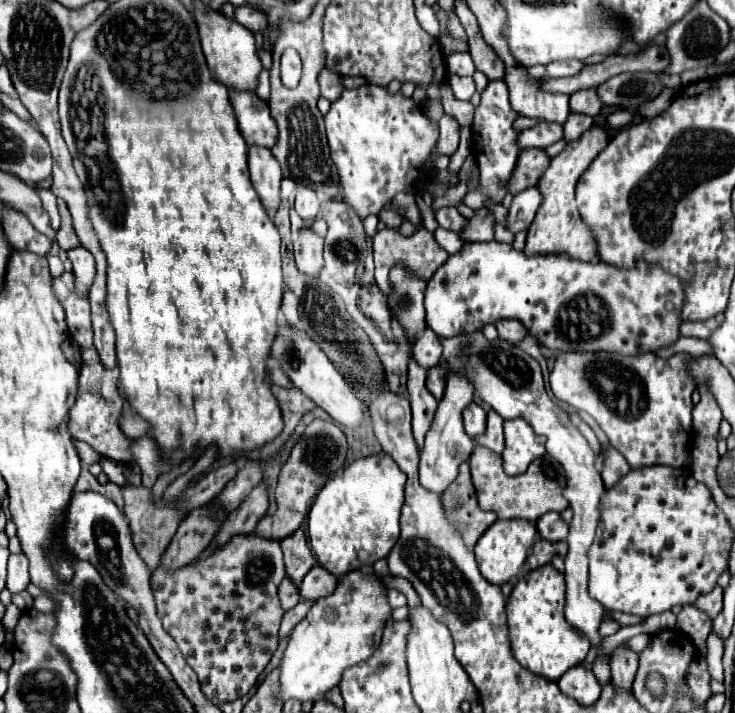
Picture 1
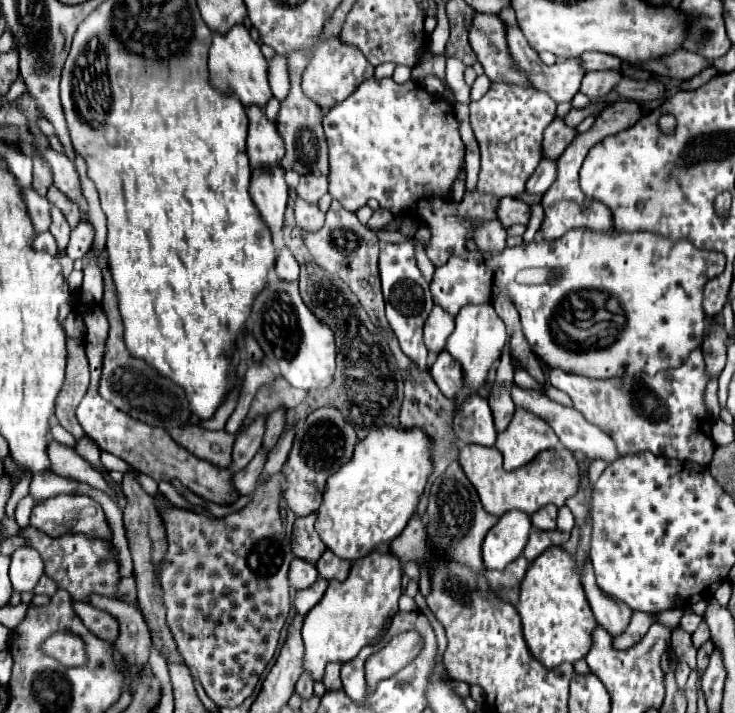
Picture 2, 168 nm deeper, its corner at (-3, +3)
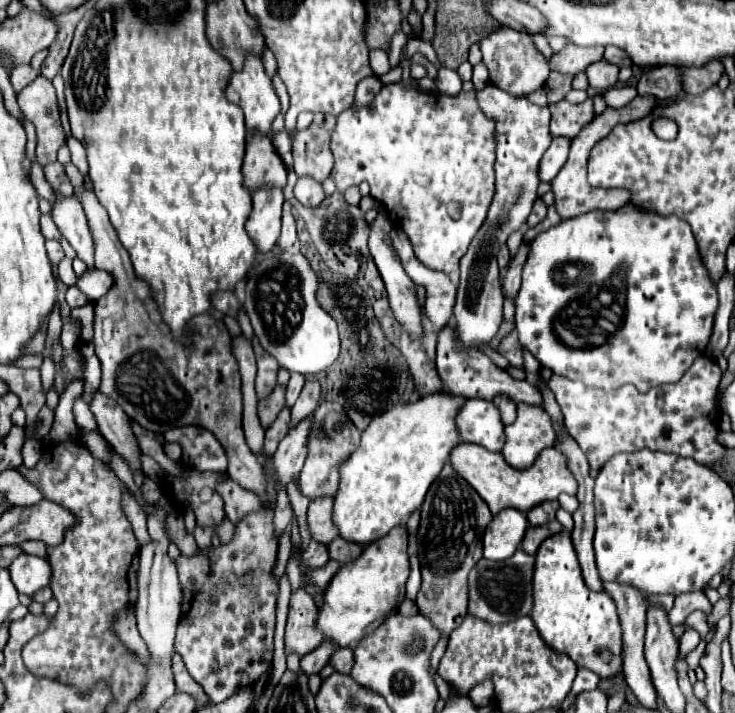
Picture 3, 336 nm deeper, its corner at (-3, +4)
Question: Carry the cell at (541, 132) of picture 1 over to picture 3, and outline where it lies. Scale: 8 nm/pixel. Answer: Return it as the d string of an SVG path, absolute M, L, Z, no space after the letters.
M614 86L614 88L608 88L604 92L604 98L606 98L606 104L608 106L614 106L614 108L622 108L626 106L628 102L632 102L632 98L636 96L636 88L634 86Z

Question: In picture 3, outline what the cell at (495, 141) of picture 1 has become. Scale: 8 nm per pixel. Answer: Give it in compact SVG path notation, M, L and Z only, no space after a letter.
M488 84L484 90L476 92L478 104L488 118L496 122L496 192L488 210L488 216L468 246L468 252L460 260L460 286L454 306L456 332L466 346L480 348L484 342L490 342L502 322L502 286L498 270L498 250L506 244L508 236L516 230L522 230L526 224L534 200L538 198L538 164L550 146L552 134L548 130L550 112L548 106L530 104L526 98L512 96Z

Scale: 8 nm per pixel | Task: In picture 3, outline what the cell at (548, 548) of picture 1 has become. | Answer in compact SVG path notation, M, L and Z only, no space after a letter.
M550 522L546 526L528 526L526 530L526 538L522 540L522 550L526 550L526 554L534 554L538 550L538 546L552 534L560 532L562 526L558 522Z

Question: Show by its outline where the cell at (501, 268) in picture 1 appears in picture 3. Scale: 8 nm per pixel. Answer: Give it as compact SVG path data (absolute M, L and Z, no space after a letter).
M626 204L618 210L606 210L606 212L592 210L578 218L562 220L560 224L548 228L546 232L540 232L530 244L530 254L522 274L522 288L514 304L516 304L516 316L514 316L516 330L520 338L526 338L526 342L520 344L532 352L532 356L540 362L540 366L550 368L558 376L580 380L586 386L600 390L616 390L624 384L634 384L640 392L648 392L654 386L678 382L678 378L682 378L682 374L692 366L692 362L706 352L712 336L714 316L718 310L718 292L702 262L696 238L684 220L680 220L678 216L662 216L654 210L638 208L636 204Z

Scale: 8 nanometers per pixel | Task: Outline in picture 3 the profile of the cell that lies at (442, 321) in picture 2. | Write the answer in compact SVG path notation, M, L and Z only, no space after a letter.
M398 228L394 230L392 244L398 250L402 268L406 270L410 280L426 288L426 316L432 322L434 332L438 332L440 326L446 326L448 320L452 318L452 308L456 302L458 286L454 284L454 280L448 274L428 270L426 266L422 266L418 262L418 258L414 258L412 246L402 230L398 230Z

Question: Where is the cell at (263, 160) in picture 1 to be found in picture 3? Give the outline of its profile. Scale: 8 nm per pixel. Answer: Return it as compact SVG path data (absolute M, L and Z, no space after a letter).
M256 190L252 194L252 214L246 222L246 232L260 252L270 252L280 236L282 190Z

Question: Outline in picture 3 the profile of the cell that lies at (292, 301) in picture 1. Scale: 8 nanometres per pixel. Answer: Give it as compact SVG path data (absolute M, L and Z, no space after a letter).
M284 210L284 214L282 214L282 234L280 234L278 244L280 244L284 250L288 250L288 248L292 248L296 242L298 242L298 238L296 238L296 220L294 220L294 216L290 214L290 210Z

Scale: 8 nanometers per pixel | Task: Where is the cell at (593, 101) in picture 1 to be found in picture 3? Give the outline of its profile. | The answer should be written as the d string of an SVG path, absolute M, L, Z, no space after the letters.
M602 58L602 60L594 62L594 64L590 64L586 68L586 74L588 74L590 86L604 92L604 90L608 90L608 88L612 88L616 84L616 80L618 80L618 66L610 64L610 62L606 62Z

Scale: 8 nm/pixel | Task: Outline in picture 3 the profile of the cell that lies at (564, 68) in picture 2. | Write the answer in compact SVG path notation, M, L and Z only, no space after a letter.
M566 44L558 54L552 56L550 60L550 68L558 70L562 74L578 74L582 70L586 70L592 62L598 62L604 54L602 46L594 46L594 48L584 48L584 46L576 46L576 44Z

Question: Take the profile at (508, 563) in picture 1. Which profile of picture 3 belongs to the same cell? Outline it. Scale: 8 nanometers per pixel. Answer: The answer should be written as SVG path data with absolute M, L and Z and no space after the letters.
M518 510L498 512L484 532L484 558L502 560L510 558L526 534L528 518Z

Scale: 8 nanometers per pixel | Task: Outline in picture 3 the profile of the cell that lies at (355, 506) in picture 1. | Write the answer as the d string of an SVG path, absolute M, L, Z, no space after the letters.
M432 392L416 402L392 406L372 418L368 428L362 432L360 446L352 452L340 470L340 488L334 498L334 524L342 538L366 546L368 542L386 536L394 526L406 524L410 514L422 506L430 484L438 478L452 448L460 442L456 416L464 402L466 398L450 392Z

